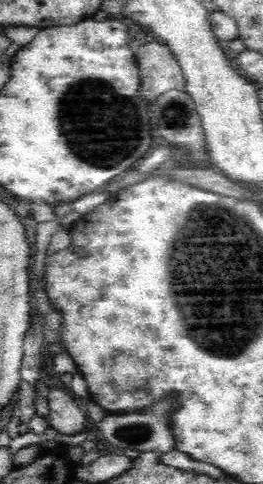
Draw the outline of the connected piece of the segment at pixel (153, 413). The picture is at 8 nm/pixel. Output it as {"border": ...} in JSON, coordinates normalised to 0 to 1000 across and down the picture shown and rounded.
{"border":[[[608,833],[593,841],[555,841],[525,851],[407,853],[369,874],[373,890],[414,917],[445,928],[494,928],[536,934],[601,934],[608,940],[635,932],[665,930],[662,905],[643,884],[643,866],[616,862],[616,849],[639,841],[639,833]]]}

